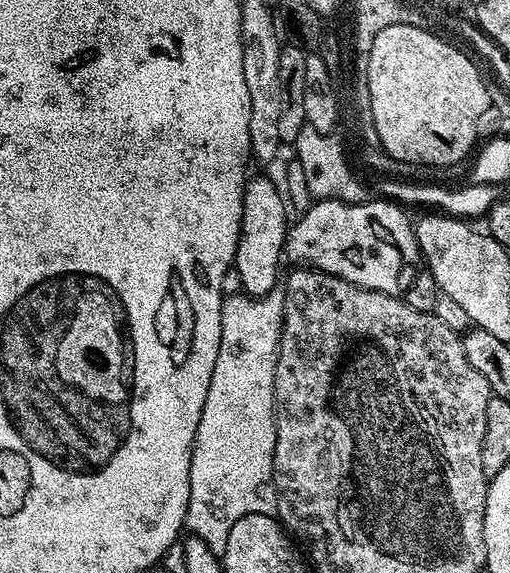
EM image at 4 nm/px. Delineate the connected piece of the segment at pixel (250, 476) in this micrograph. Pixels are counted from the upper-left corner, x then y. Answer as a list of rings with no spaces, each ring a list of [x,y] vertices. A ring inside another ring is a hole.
[[[273,290],[264,296],[228,294],[220,306],[222,334],[218,346],[218,362],[210,378],[206,406],[196,427],[190,462],[190,502],[186,528],[217,554],[226,550],[230,530],[238,518],[251,512],[275,513],[278,508],[276,483],[272,480],[274,446],[276,445],[276,399],[274,370],[276,352],[280,348],[280,331],[284,325],[284,293]]]

